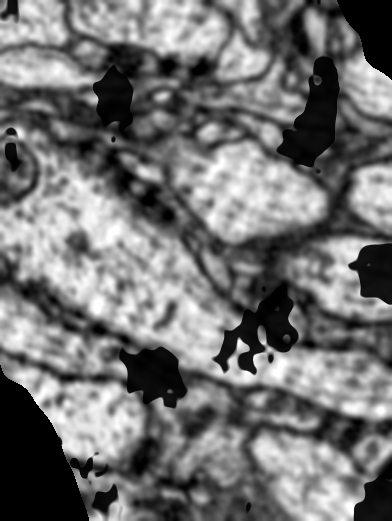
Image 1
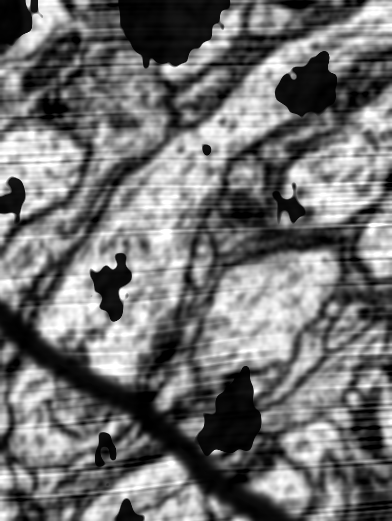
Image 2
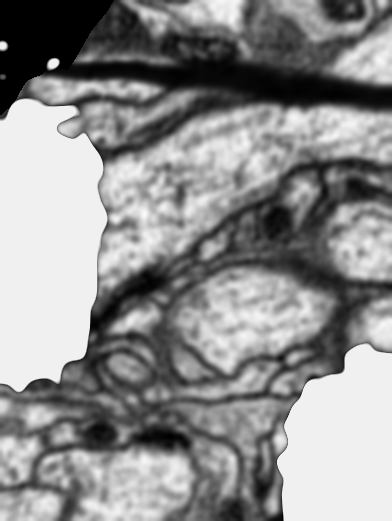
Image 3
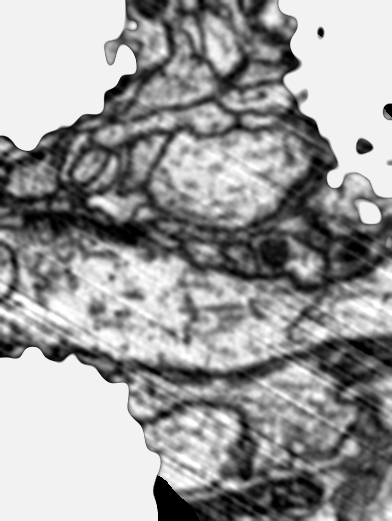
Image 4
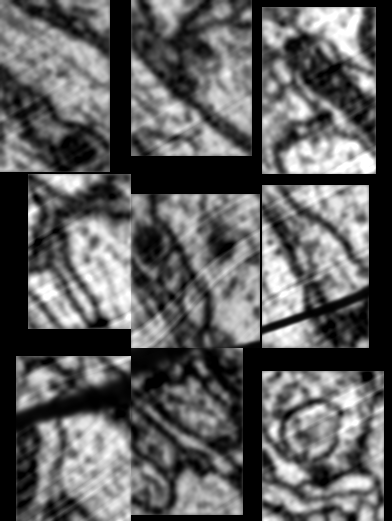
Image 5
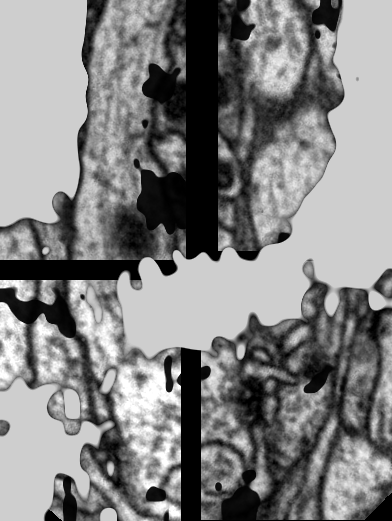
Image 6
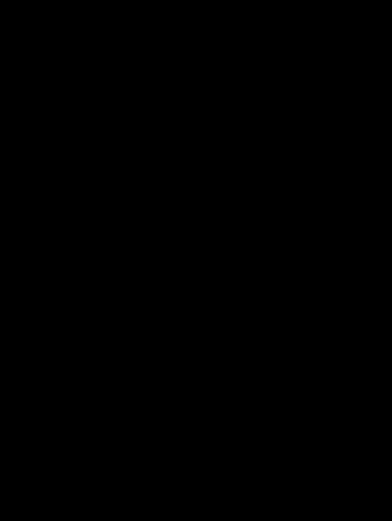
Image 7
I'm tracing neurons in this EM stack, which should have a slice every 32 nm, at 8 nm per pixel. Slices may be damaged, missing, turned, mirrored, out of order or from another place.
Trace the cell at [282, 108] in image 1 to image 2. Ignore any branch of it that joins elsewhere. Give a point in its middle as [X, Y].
[323, 392]

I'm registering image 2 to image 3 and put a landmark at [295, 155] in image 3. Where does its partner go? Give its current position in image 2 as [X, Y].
[224, 153]

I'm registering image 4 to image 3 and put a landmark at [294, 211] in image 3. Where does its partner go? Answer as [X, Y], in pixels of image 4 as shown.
[293, 255]

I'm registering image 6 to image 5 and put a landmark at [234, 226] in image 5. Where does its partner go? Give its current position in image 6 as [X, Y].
[111, 232]

